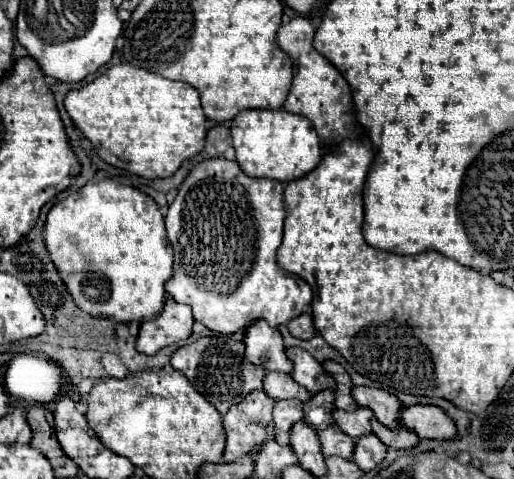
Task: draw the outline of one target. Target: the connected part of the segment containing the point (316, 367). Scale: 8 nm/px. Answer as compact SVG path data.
M290 347L286 355L294 363L292 377L298 385L306 387L310 393L320 393L324 389L336 389L336 381L322 369L322 365L308 351L300 347Z

